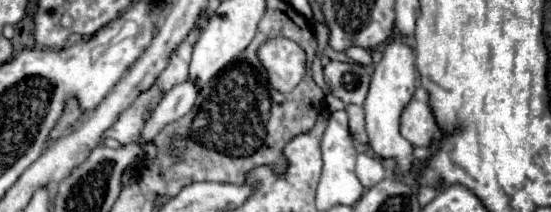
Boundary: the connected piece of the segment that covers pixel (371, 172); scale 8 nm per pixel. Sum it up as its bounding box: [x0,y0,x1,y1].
[356,154,386,188]

